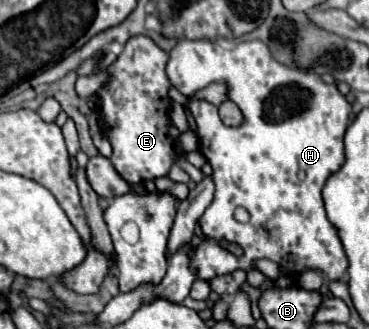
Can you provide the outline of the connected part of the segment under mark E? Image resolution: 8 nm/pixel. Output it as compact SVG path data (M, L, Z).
M132 37L118 61L110 67L112 79L98 93L102 97L102 115L106 119L106 135L112 143L112 165L130 183L142 179L164 177L176 159L174 139L168 137L168 87L170 81L164 73L168 53L164 53L148 37Z

